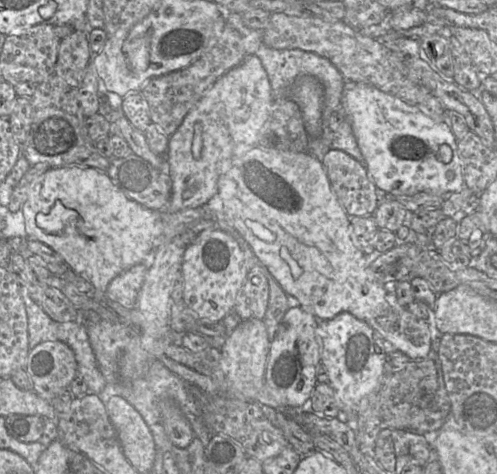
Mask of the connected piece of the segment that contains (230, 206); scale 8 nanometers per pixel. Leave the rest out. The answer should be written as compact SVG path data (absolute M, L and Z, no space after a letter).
M256 146L240 157L235 158L232 167L225 174L220 176L218 181L218 194L222 199L224 212L229 223L248 243L254 254L267 267L284 292L288 296L295 297L299 301L300 307L306 312L311 313L318 320L330 320L341 312L349 312L357 319L366 322L389 342L393 349L401 351L411 360L422 360L428 357L431 344L431 332L428 322L415 317L406 307L399 304L396 294L387 292L384 288L384 284L378 282L371 270L371 263L379 254L374 253L373 256L364 254L358 244L352 224L349 220L349 215L344 211L331 188L324 166L313 155L308 152L295 153Z

